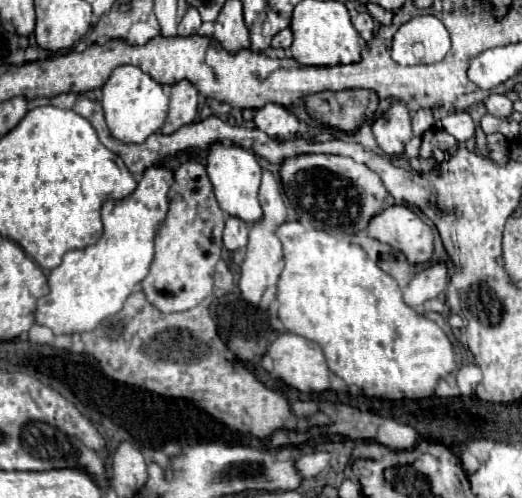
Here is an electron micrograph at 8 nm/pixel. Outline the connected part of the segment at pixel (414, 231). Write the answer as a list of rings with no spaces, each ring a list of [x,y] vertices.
[[[407,205],[385,207],[367,229],[369,237],[401,251],[409,263],[427,263],[433,255],[433,231]]]

